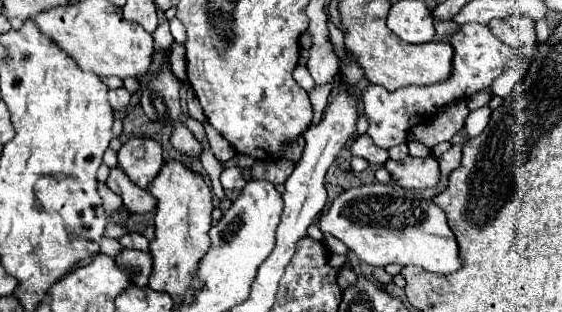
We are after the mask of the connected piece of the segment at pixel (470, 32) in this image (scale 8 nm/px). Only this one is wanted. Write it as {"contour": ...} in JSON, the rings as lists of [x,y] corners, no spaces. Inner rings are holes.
{"contour":[[[468,24],[460,26],[446,38],[436,38],[446,42],[454,50],[452,58],[452,76],[444,82],[436,82],[436,86],[406,86],[396,92],[388,92],[382,86],[368,84],[362,90],[364,102],[364,116],[368,118],[368,136],[374,140],[376,146],[388,150],[408,140],[408,132],[418,122],[434,118],[444,106],[456,100],[464,100],[484,88],[488,88],[506,68],[506,64],[518,56],[518,50],[512,50],[508,44],[498,40],[488,26],[482,24]]]}

